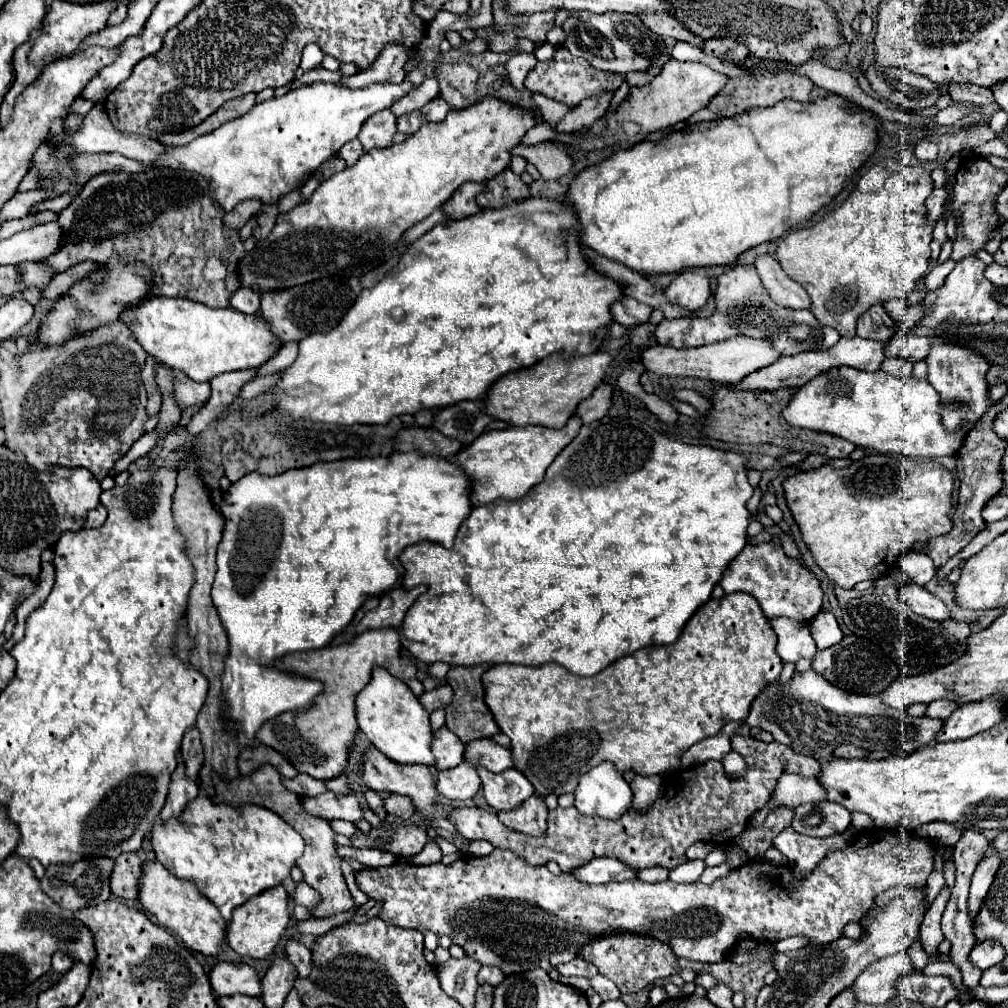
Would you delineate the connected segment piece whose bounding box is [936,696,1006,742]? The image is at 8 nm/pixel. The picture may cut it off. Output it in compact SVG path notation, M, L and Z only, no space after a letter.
M992 696L980 702L964 704L952 712L952 716L940 728L936 742L950 742L950 740L966 740L974 734L980 734L1006 718L1006 704L1004 700Z

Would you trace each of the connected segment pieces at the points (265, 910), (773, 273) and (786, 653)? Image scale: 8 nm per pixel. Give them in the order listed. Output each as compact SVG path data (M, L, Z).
M284 886L268 888L260 896L254 896L236 912L232 912L232 920L226 924L226 942L228 946L240 954L240 956L250 956L250 958L266 958L272 954L274 946L280 942L282 932L290 924L290 898L284 890Z
M770 254L758 256L756 270L764 288L768 290L768 294L776 304L782 304L784 308L810 308L812 302L806 296L806 290L784 274L776 258L772 258Z
M770 620L772 630L778 636L776 652L784 662L796 662L798 658L814 658L818 652L808 624L796 624L794 620Z

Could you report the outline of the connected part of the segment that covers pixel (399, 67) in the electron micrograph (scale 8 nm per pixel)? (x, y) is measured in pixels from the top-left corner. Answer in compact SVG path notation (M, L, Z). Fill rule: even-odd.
M388 44L388 48L380 52L372 68L366 68L366 70L356 72L354 76L342 78L342 84L346 84L348 88L366 88L376 82L400 84L406 78L404 64L408 62L408 58L412 58L414 50L416 48L408 50L408 48L400 48L400 44Z

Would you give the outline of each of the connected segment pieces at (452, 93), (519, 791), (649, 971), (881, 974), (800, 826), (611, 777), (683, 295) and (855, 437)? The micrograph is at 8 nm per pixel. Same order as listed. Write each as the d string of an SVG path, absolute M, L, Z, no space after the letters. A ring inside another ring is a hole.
M440 64L440 68L434 68L436 80L440 84L442 98L452 108L466 108L474 104L476 98L476 80L478 72L468 64Z
M478 768L478 776L482 780L484 798L496 812L514 810L534 794L534 786L518 770L492 774L484 768Z
M612 934L604 938L596 938L590 944L586 944L580 954L586 962L592 962L602 976L610 978L622 994L632 994L648 984L668 978L678 968L678 958L672 954L672 950L666 944L660 944L654 938L634 936L634 934Z
M906 952L886 956L870 964L852 984L852 994L856 1002L864 1004L886 1004L894 994L894 982L898 976L912 970L912 960Z
M828 800L802 804L794 810L790 826L806 836L834 836L850 826L850 812L842 804Z
M610 762L580 776L574 796L580 814L606 820L618 820L632 806L632 790Z
M690 268L682 272L666 290L664 296L670 304L676 304L684 310L696 312L710 298L710 282L704 268Z
M850 366L830 368L798 388L782 416L794 428L840 436L856 446L880 454L902 454L906 458L954 456L962 446L964 432L946 432L940 420L940 394L928 380L896 378L882 370L864 372Z

